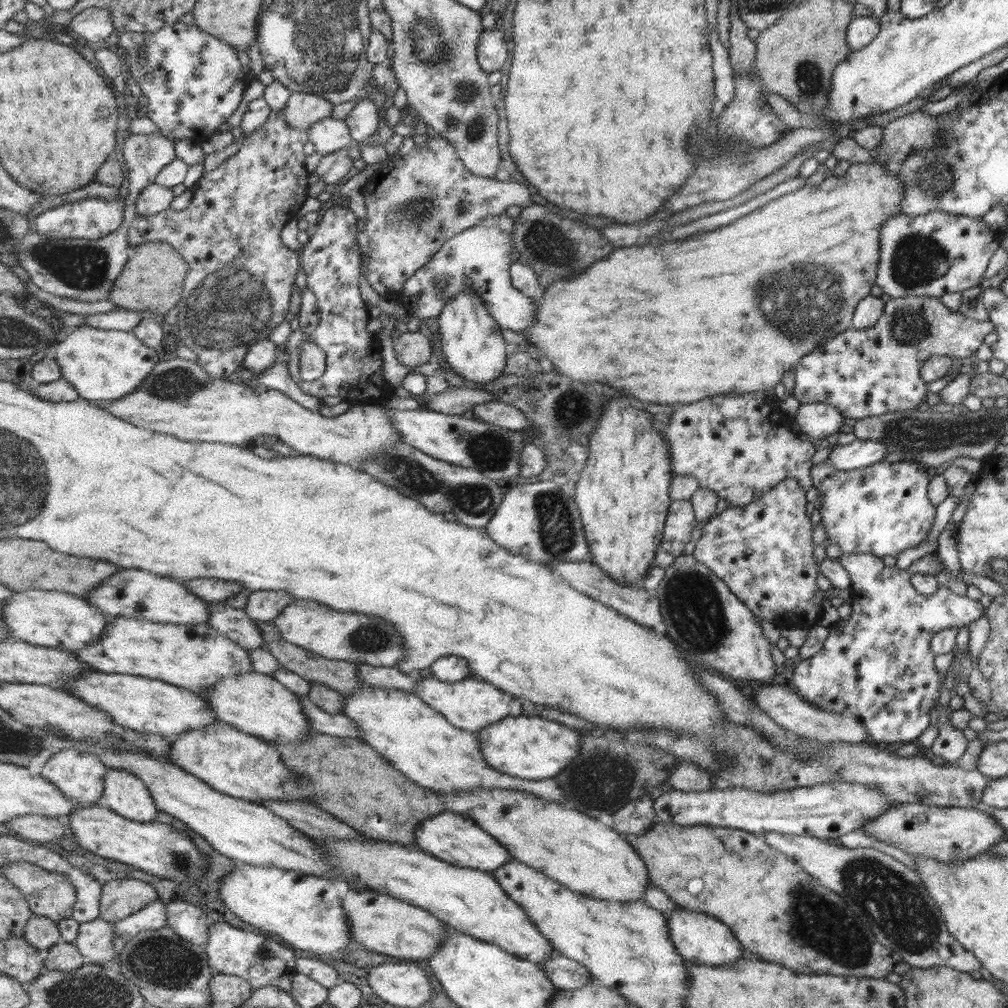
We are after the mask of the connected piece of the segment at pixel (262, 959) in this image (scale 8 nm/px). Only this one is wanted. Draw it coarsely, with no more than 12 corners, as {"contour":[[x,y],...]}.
{"contour":[[211,926],[215,974],[290,992],[295,952],[256,929]]}

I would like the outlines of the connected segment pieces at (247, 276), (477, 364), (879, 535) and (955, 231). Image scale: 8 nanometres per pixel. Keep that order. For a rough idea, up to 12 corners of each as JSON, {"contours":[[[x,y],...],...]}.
{"contours":[[[284,111],[140,218],[190,266],[181,344],[234,378],[291,316],[307,131]],[[461,291],[438,322],[444,358],[482,386],[504,374],[502,326]],[[921,464],[810,466],[829,545],[896,558],[928,537]],[[937,209],[888,216],[890,298],[982,286],[1002,231]]]}

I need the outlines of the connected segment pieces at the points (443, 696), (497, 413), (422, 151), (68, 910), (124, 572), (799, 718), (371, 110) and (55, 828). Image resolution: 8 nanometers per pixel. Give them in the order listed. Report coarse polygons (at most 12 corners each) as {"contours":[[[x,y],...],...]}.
{"contours":[[[433,674],[414,693],[457,728],[477,733],[523,714],[519,698],[477,675]],[[499,401],[470,415],[514,431],[530,426],[523,411]],[[435,134],[362,189],[383,299],[533,188],[477,176]],[[16,860],[1,874],[37,916],[71,918],[78,892],[66,874]],[[121,569],[85,598],[112,618],[211,624],[181,580]],[[783,685],[750,699],[775,724],[809,741],[857,744],[856,716],[825,712]],[[363,98],[346,116],[352,138],[367,143],[381,122],[371,100]],[[16,816],[4,822],[23,839],[39,844],[72,835],[57,817]]]}

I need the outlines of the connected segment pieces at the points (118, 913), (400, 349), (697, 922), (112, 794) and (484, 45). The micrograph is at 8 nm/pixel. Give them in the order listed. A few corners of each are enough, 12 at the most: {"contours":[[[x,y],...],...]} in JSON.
{"contours":[[[136,878],[102,885],[100,918],[126,919],[159,900]],[[419,331],[395,336],[398,362],[409,368],[433,356],[429,336]],[[685,908],[669,915],[673,944],[691,966],[742,958],[730,927]],[[108,769],[100,804],[135,822],[160,813],[147,783]],[[485,31],[478,57],[487,73],[509,60],[505,32]]]}

